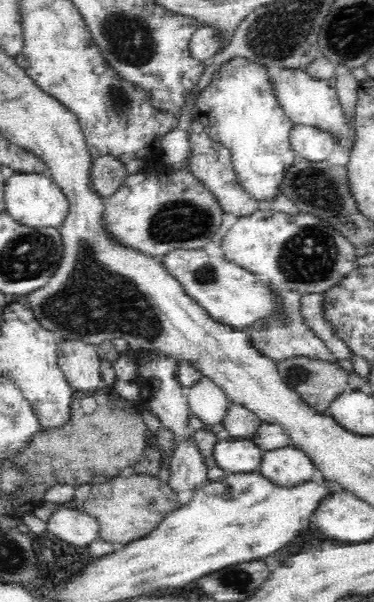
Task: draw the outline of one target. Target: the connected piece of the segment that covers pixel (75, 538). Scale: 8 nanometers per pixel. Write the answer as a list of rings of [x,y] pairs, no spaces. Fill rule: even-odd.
[[[59,503],[47,521],[47,530],[63,542],[88,547],[98,537],[98,524],[89,513]]]

